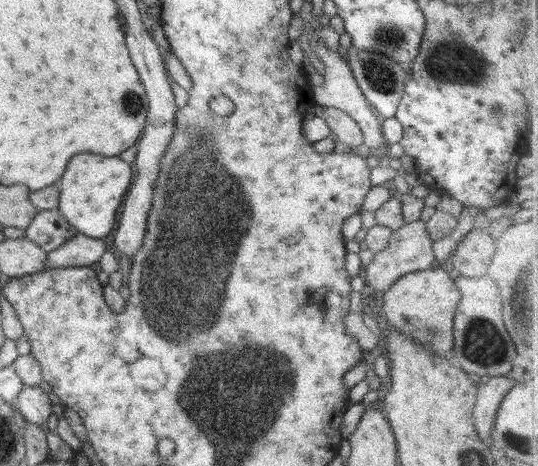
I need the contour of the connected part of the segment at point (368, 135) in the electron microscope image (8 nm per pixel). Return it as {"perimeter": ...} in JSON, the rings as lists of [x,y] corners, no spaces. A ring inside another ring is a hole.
{"perimeter":[[[319,40],[316,52],[320,60],[324,63],[324,84],[314,87],[314,99],[320,106],[332,106],[346,111],[361,128],[365,140],[365,146],[372,149],[374,154],[380,154],[387,143],[381,131],[381,117],[374,111],[372,106],[360,91],[356,79],[353,77],[350,65],[338,55],[336,50],[330,50],[327,44]]]}

